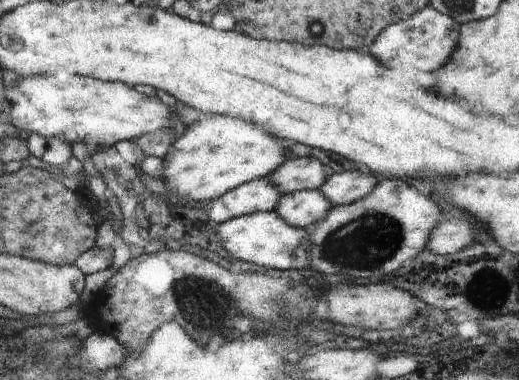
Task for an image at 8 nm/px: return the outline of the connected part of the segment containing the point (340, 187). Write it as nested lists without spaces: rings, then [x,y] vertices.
[[[359,167],[357,170],[347,170],[329,176],[322,191],[334,206],[349,205],[369,196],[378,181],[377,175]]]

